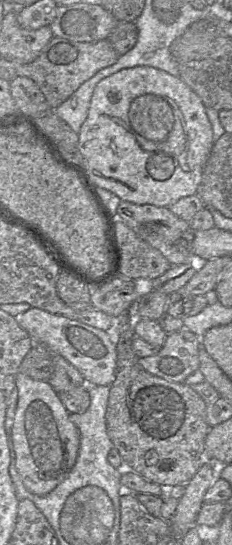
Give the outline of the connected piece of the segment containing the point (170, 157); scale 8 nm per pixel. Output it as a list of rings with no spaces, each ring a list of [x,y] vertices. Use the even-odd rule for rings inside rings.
[[[137,66],[122,69],[104,79],[94,88],[88,115],[78,133],[78,149],[84,159],[84,168],[90,179],[98,186],[116,196],[121,201],[128,201],[138,205],[153,205],[169,208],[179,199],[196,194],[201,181],[203,169],[210,156],[214,144],[212,125],[206,114],[206,107],[201,98],[178,76],[173,76],[163,70],[150,66]]]

